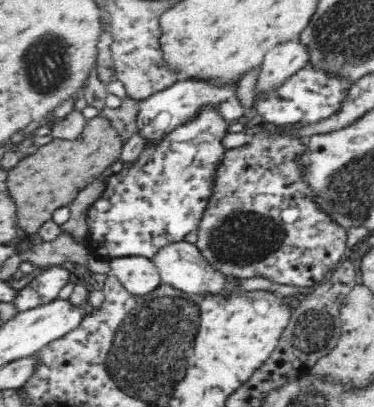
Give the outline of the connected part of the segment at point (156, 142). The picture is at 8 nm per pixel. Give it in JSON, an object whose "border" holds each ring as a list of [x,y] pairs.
{"border":[[[195,79],[177,80],[165,90],[139,100],[137,104],[136,133],[144,140],[145,148],[159,148],[173,130],[179,126],[187,126],[199,114],[203,107],[211,105],[217,109],[221,119],[231,124],[233,119],[241,119],[243,107],[237,99],[235,87],[213,87],[209,83]]]}

